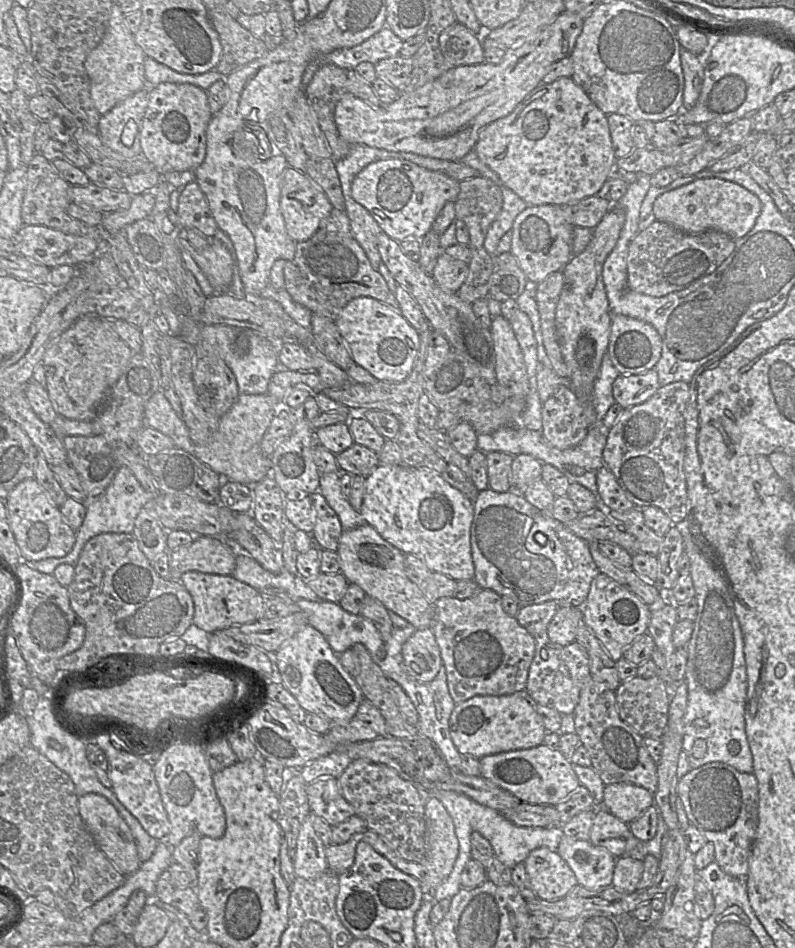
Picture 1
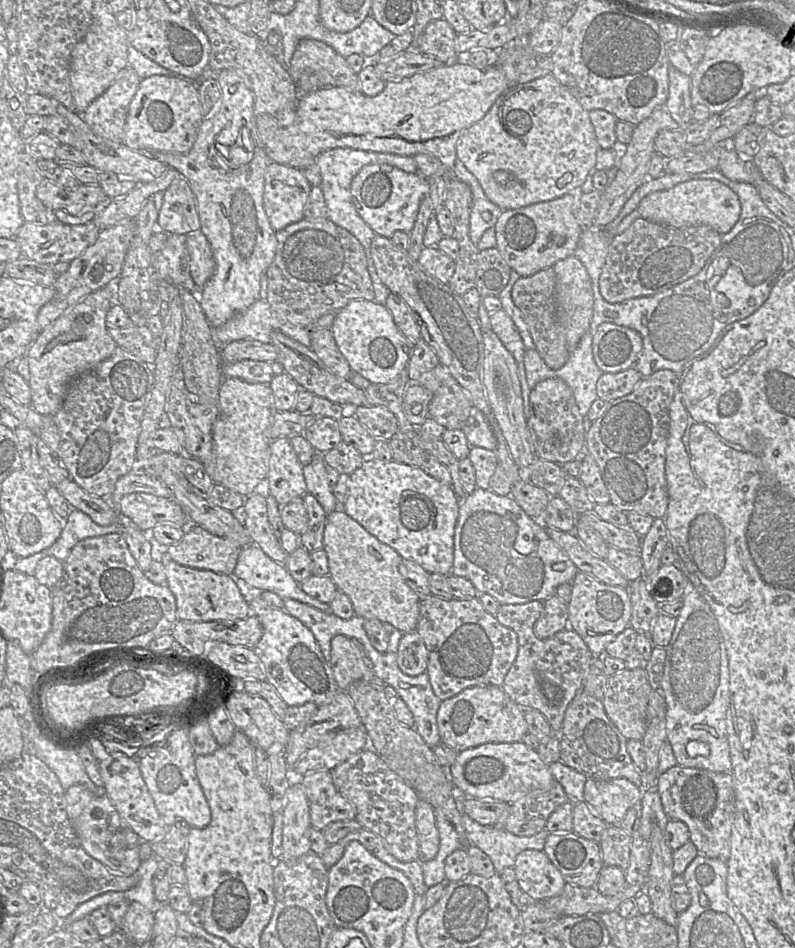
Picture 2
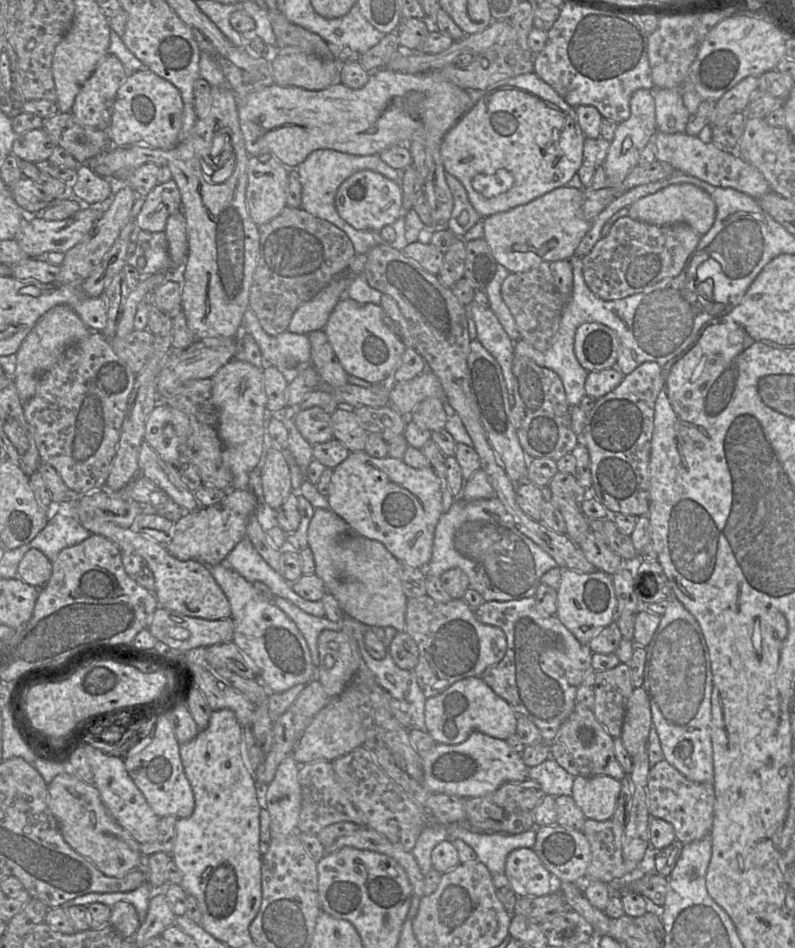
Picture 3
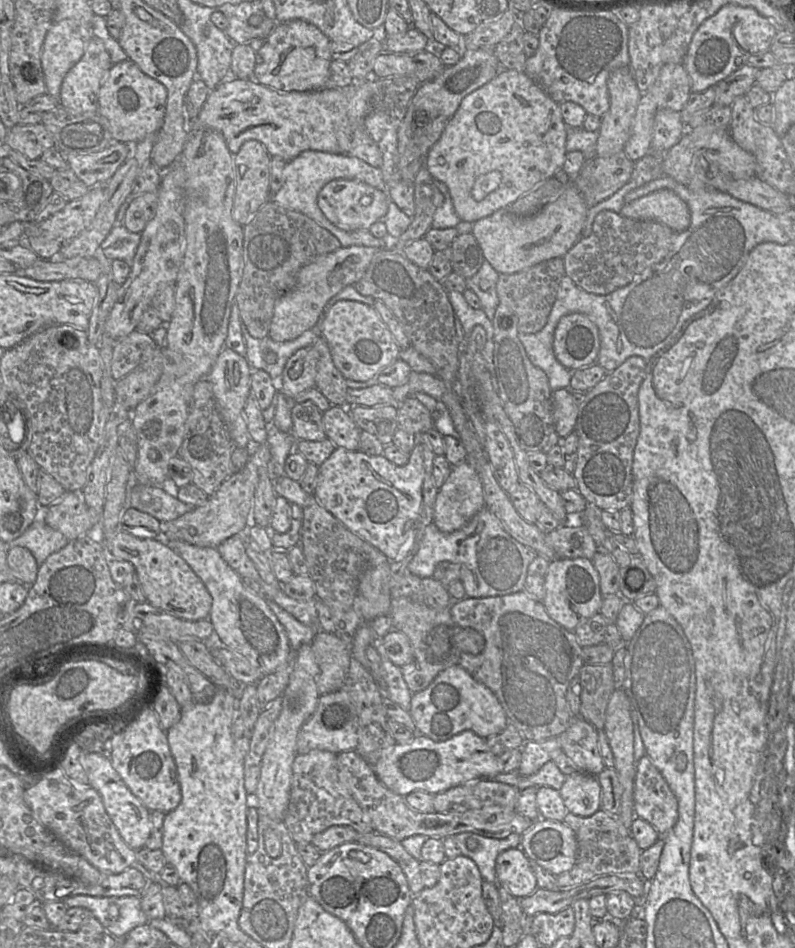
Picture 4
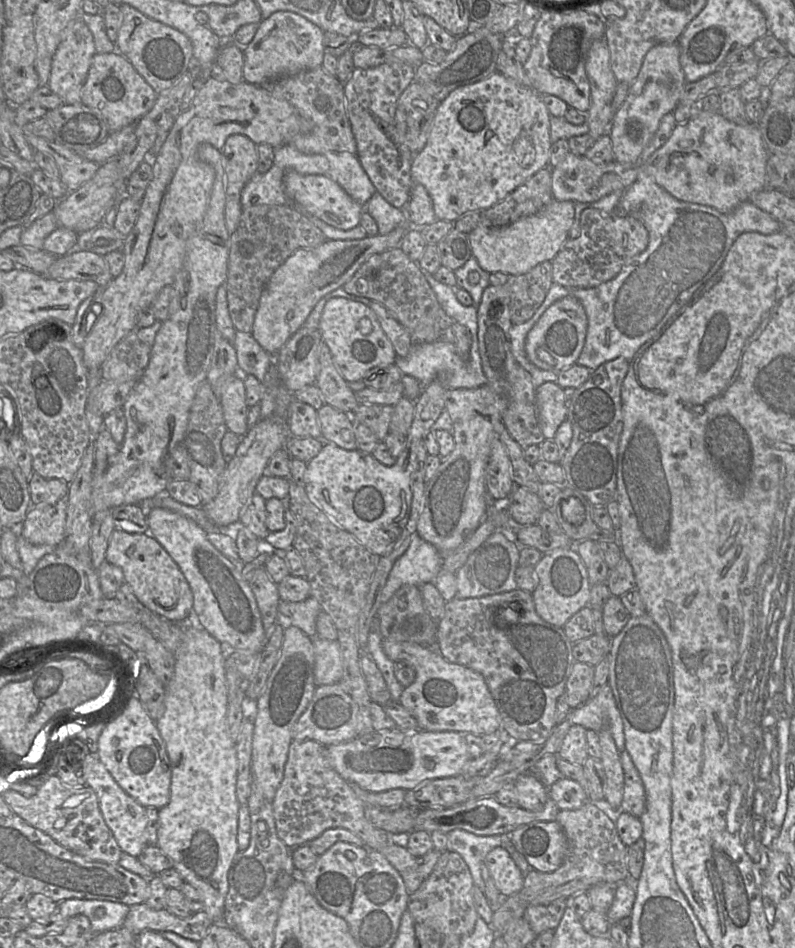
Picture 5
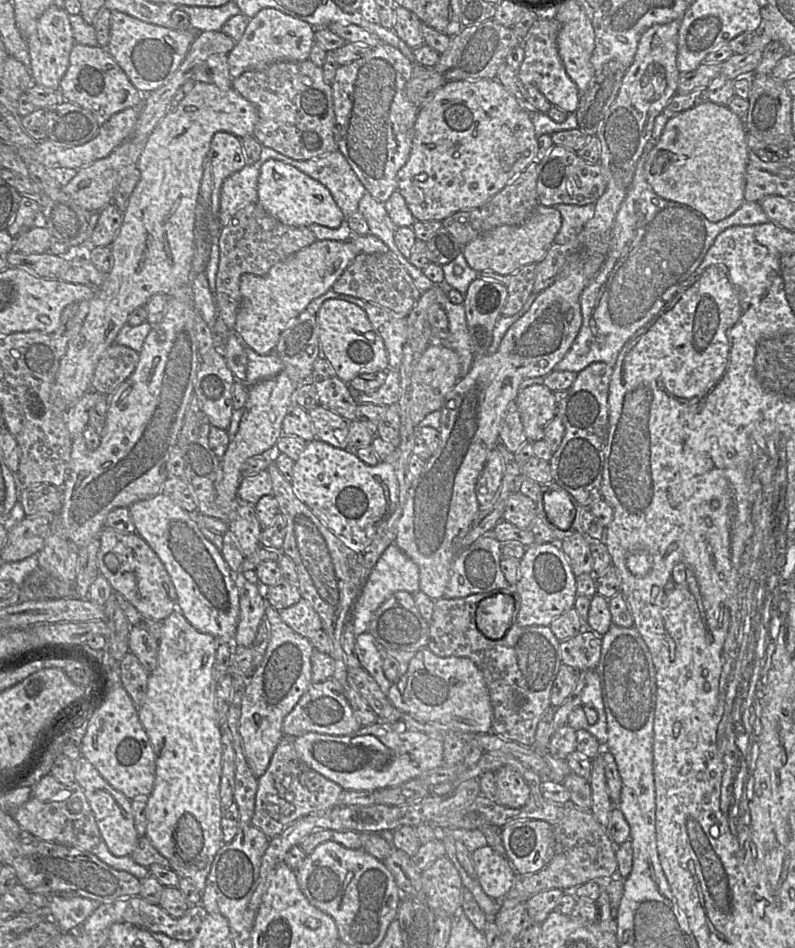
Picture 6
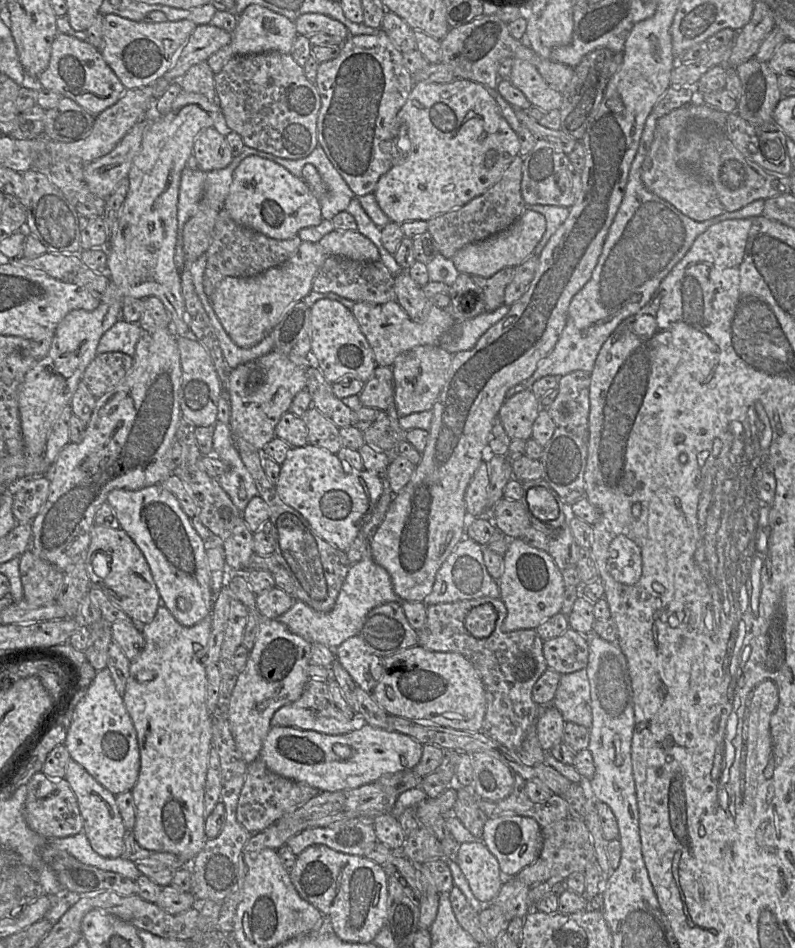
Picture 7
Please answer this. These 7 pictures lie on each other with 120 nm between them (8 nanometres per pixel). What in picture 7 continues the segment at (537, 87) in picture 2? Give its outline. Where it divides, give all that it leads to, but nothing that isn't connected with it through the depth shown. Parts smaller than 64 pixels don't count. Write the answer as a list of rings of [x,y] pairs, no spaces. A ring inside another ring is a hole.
[[[456,79],[453,82],[446,84],[426,82],[414,83],[405,104],[397,114],[397,120],[401,122],[401,129],[397,136],[400,164],[392,167],[379,179],[373,195],[379,207],[387,215],[390,221],[399,225],[408,221],[429,221],[438,215],[445,214],[464,206],[496,184],[501,179],[503,173],[514,158],[520,155],[521,145],[519,138],[516,132],[502,116],[495,98],[490,94],[489,90],[485,86],[471,80]]]

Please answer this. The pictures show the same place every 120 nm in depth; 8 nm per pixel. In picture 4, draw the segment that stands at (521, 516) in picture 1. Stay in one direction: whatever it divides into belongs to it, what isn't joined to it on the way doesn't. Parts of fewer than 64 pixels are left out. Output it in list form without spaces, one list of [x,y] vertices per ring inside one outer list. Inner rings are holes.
[[[483,508],[464,527],[447,533],[440,531],[434,524],[426,526],[420,542],[413,548],[415,553],[407,563],[407,570],[419,578],[433,577],[436,566],[441,562],[452,562],[460,566],[460,581],[468,598],[490,598],[505,596],[524,591],[528,568],[537,554],[525,547],[503,528],[499,519],[489,510]]]

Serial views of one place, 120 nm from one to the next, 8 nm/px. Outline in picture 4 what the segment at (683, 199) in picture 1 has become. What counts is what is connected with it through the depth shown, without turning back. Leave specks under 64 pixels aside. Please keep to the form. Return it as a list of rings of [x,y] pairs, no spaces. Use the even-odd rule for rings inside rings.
[[[669,189],[658,190],[627,203],[619,213],[632,219],[653,220],[675,232],[686,230],[691,220],[687,204]]]

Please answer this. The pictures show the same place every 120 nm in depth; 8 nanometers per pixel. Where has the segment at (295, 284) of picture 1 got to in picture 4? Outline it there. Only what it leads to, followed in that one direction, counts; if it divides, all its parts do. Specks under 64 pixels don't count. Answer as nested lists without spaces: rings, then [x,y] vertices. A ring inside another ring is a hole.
[[[271,200],[263,204],[251,221],[243,226],[243,234],[244,270],[235,303],[248,332],[257,339],[266,338],[275,303],[294,287],[301,268],[342,245],[313,219]]]

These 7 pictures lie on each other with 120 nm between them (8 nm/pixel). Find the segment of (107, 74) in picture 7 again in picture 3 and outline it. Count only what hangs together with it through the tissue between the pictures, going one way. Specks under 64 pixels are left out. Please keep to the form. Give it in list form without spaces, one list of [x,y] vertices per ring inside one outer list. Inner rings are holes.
[[[148,69],[130,73],[117,91],[107,130],[109,139],[115,146],[174,149],[179,144],[183,110],[181,93],[172,83]]]

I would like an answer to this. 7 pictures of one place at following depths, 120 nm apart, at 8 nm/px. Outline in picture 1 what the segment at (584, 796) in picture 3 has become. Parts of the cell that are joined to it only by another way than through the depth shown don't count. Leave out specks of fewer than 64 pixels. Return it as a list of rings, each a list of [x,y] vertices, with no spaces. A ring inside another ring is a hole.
[[[609,784],[603,791],[602,806],[626,824],[636,820],[653,805],[653,794],[633,784]]]

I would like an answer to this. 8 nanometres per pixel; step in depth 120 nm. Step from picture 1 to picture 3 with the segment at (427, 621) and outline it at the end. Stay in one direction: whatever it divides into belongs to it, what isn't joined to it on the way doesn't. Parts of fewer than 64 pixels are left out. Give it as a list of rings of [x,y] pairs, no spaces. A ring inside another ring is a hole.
[[[315,509],[307,530],[315,574],[338,601],[344,615],[369,627],[393,627],[404,632],[408,598],[400,580],[400,563],[379,541],[353,532],[330,509]]]

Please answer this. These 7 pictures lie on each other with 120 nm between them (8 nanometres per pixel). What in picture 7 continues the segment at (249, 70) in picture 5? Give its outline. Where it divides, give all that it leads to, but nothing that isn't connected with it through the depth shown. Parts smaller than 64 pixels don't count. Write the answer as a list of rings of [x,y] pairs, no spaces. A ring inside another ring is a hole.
[[[252,4],[246,7],[238,16],[238,23],[235,30],[231,33],[230,43],[212,54],[206,62],[216,74],[220,72],[223,66],[235,56],[269,51],[278,51],[290,54],[297,35],[298,32],[294,21],[271,11],[266,7]]]

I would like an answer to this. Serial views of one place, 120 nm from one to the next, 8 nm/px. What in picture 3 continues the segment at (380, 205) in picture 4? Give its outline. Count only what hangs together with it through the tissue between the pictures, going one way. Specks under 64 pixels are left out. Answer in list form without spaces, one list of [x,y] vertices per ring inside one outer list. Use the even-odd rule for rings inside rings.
[[[362,170],[347,178],[335,195],[335,207],[340,217],[357,230],[379,231],[392,225],[403,214],[403,195],[399,183],[383,175]]]

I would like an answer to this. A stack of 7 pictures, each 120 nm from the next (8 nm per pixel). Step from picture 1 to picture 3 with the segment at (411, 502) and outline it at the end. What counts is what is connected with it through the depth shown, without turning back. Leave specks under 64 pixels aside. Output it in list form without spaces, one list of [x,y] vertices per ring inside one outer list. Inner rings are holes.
[[[364,451],[350,452],[332,471],[327,500],[329,509],[341,517],[353,532],[381,542],[399,563],[420,568],[429,562],[435,528],[443,514],[440,483],[432,467],[416,469],[389,456],[373,458]]]

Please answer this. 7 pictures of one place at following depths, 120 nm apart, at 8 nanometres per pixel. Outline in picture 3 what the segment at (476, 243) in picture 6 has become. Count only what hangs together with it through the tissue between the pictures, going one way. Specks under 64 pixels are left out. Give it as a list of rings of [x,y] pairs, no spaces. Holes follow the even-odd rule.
[[[567,186],[556,188],[529,203],[483,218],[483,239],[489,245],[497,263],[506,267],[511,273],[529,271],[542,262],[551,263],[558,260],[568,260],[575,254],[576,248],[590,229],[592,222],[585,218],[582,211],[582,202],[582,189]]]

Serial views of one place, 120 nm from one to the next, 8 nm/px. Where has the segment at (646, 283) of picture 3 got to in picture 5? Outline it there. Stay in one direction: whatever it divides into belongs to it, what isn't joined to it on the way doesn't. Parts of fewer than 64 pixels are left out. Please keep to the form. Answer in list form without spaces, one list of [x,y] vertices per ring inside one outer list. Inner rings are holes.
[[[594,208],[581,212],[580,235],[568,239],[551,260],[554,284],[591,288],[613,279],[633,258],[641,254],[649,242],[646,227],[637,219],[619,212],[607,213]]]

